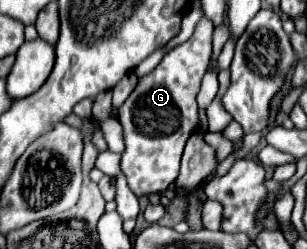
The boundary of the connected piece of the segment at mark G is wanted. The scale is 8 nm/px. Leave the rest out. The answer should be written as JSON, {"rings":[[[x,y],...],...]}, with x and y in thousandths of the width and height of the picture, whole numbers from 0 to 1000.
{"rings":[[[658,72],[638,96],[632,145],[541,209],[521,257],[456,313],[436,369],[384,434],[384,482],[404,514],[391,683],[443,787],[534,771],[580,707],[599,578],[645,514],[638,378],[691,217],[691,120],[691,88]]]}

